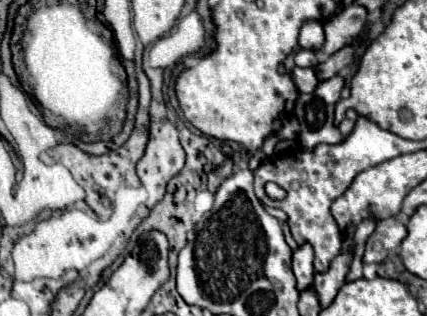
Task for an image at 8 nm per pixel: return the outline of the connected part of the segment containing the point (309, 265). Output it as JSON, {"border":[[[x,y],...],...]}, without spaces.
{"border":[[[303,244],[293,252],[293,274],[297,278],[299,292],[313,286],[315,270],[313,270],[313,250],[309,244]]]}

